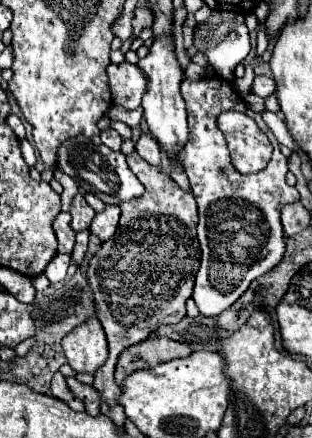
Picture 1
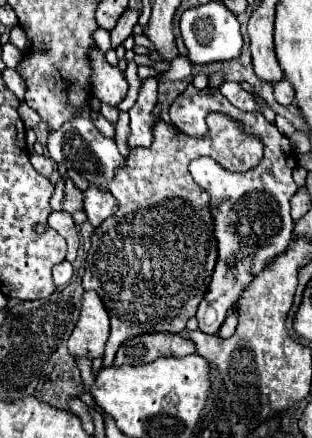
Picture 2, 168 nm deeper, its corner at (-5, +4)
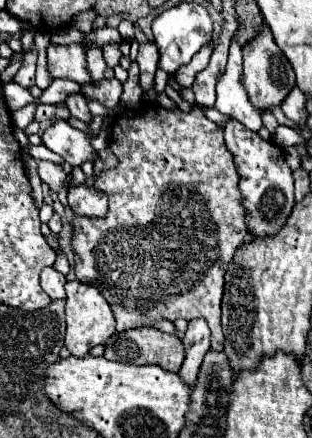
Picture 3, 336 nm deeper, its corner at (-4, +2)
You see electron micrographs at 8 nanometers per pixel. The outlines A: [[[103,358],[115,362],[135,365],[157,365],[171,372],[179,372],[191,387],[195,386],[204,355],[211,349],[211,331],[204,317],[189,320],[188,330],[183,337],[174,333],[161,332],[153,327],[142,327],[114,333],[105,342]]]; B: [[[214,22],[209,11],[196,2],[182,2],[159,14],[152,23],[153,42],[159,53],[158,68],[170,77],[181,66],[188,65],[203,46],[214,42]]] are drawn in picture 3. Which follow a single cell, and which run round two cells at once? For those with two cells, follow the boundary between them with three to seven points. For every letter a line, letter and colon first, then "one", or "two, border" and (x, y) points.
A: two, border (181, 337), (184, 358), (179, 371)
B: one

